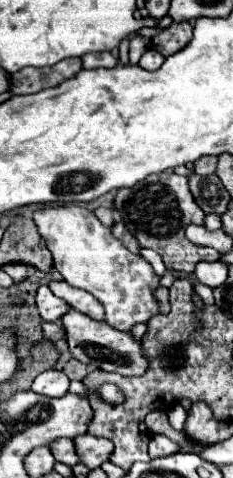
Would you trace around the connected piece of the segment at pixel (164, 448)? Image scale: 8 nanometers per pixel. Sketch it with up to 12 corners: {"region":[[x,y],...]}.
{"region":[[153,434],[149,440],[149,456],[169,456],[179,446],[165,434]]}

